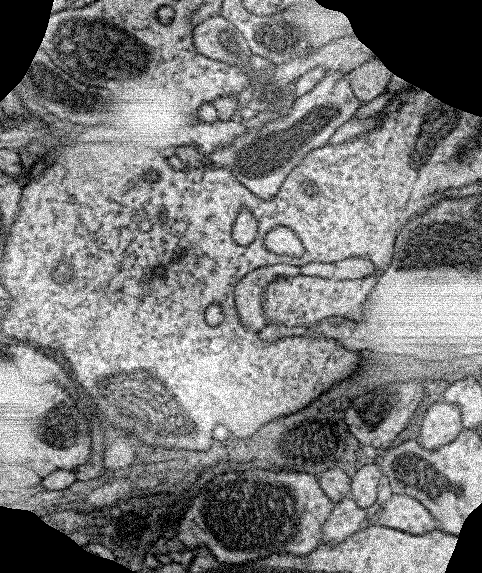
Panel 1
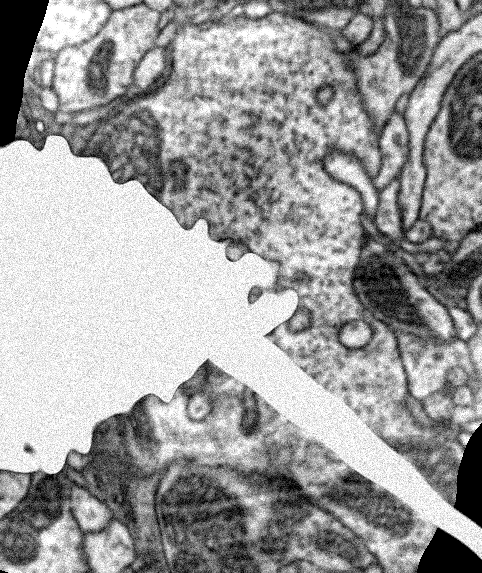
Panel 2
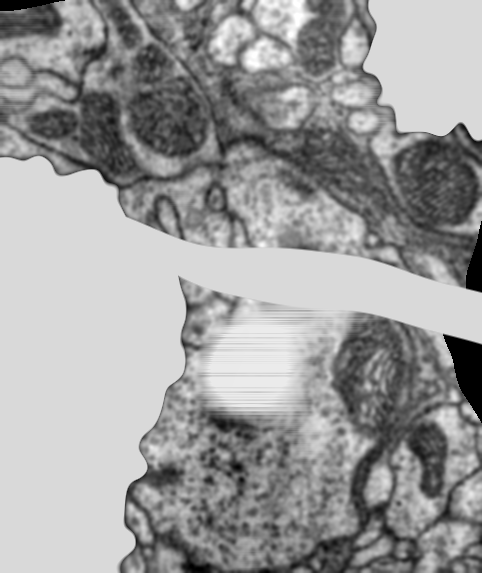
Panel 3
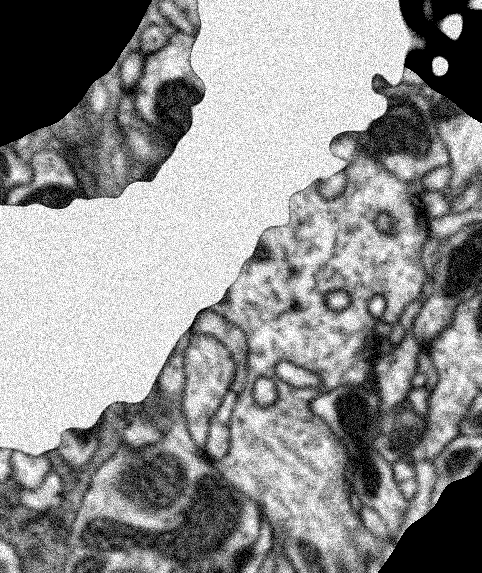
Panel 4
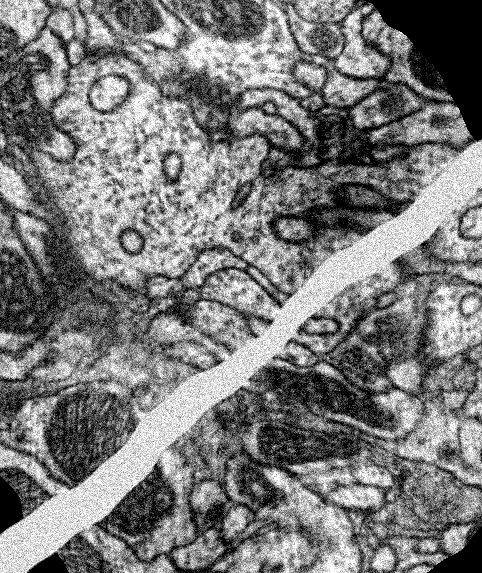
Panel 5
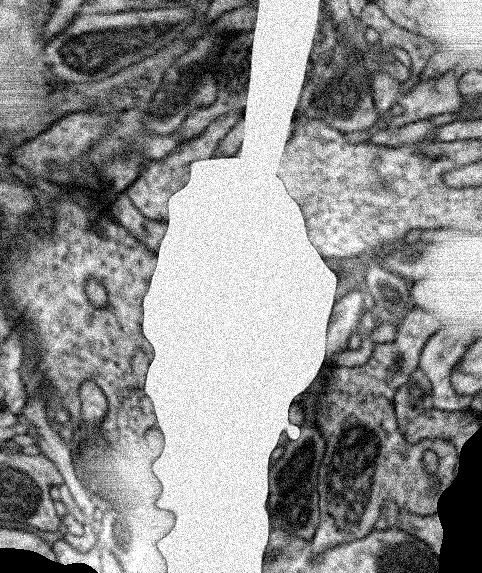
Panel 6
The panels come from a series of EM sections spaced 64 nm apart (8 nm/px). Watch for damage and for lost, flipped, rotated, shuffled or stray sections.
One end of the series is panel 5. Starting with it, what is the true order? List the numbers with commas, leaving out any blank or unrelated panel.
5, 6, 4, 1, 3, 2

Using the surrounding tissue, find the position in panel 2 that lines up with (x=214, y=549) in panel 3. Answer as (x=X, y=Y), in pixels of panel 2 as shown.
(x=335, y=63)

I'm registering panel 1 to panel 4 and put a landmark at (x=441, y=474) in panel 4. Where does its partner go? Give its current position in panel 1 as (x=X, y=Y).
(x=289, y=44)

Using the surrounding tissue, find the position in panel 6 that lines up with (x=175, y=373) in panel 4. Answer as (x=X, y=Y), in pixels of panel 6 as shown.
(x=151, y=146)

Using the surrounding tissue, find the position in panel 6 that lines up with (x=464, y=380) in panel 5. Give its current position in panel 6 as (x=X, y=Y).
(x=369, y=39)

